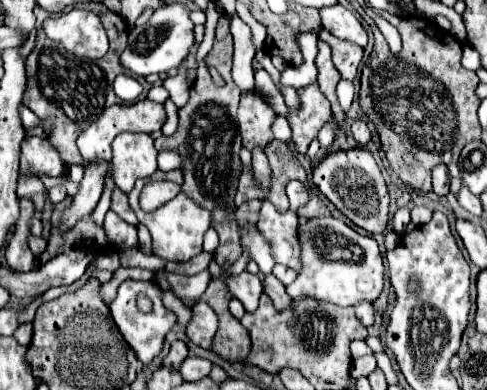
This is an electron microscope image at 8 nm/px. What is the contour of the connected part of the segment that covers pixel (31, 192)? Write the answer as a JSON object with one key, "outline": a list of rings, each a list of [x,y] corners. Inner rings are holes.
{"outline":[[[19,174],[17,196],[19,198],[31,198],[35,202],[37,212],[41,212],[43,210],[43,202],[45,202],[45,186],[41,184],[39,178],[29,178],[25,174]]]}

